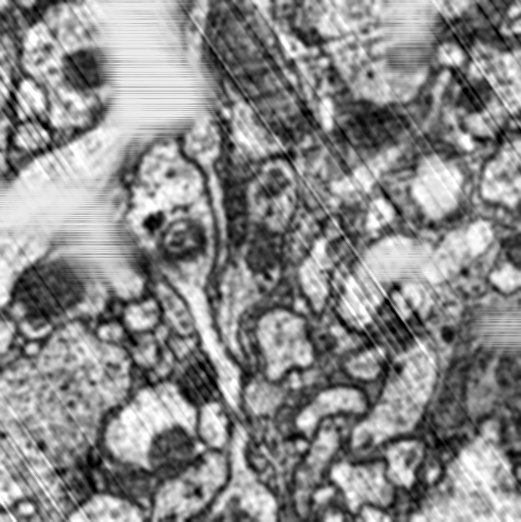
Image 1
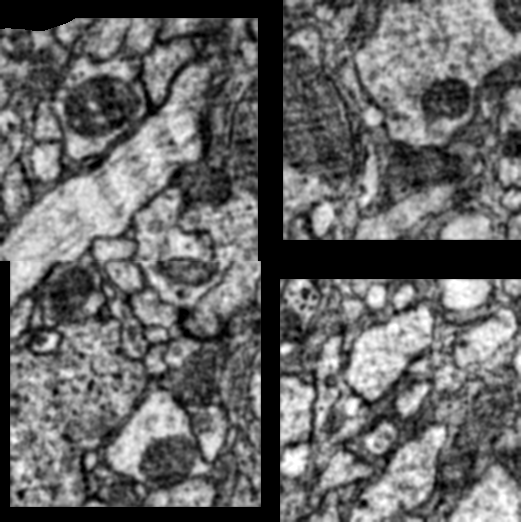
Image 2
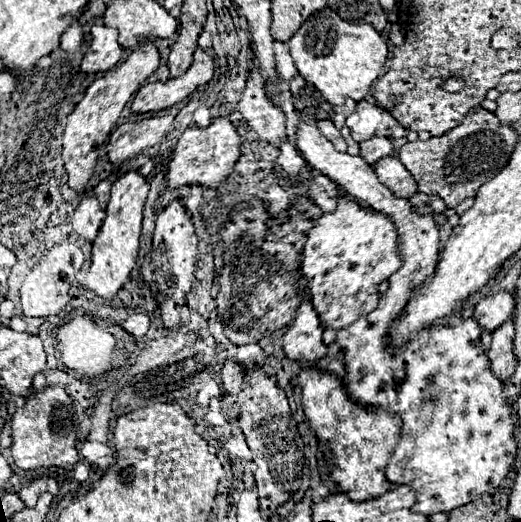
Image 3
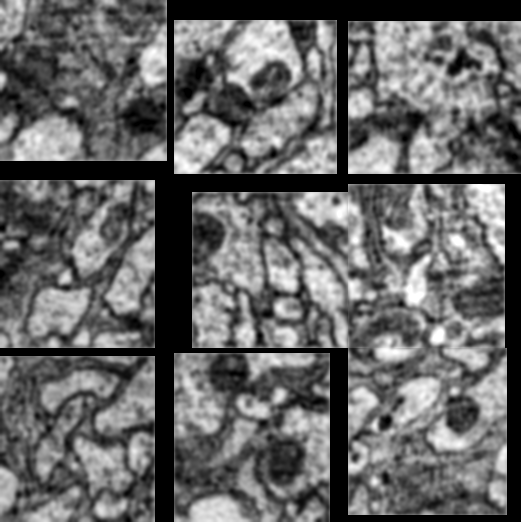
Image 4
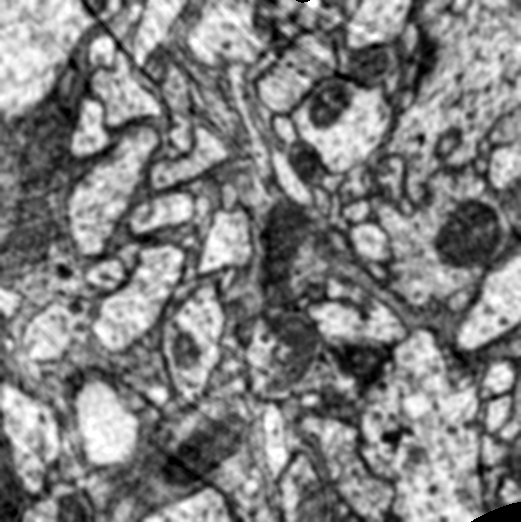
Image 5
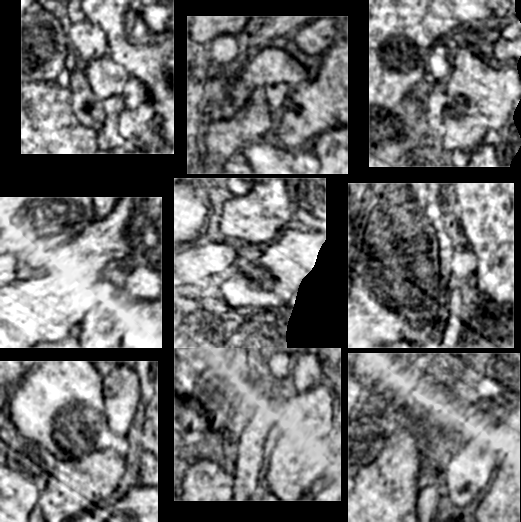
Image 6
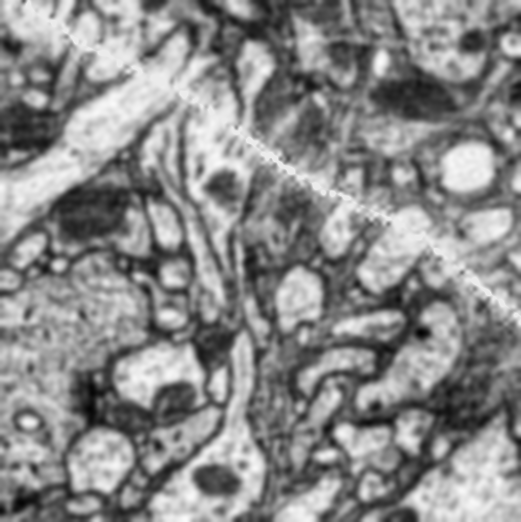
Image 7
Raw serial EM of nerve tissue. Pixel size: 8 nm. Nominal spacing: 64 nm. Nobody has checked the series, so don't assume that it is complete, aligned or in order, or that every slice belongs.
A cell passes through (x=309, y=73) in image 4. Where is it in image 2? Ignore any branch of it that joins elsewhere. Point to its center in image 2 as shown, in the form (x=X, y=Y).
(x=211, y=426)

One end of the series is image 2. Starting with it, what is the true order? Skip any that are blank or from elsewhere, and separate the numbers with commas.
2, 6, 1, 7, 3, 4, 5

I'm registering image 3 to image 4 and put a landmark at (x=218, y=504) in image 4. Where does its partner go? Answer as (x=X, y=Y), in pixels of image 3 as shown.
(x=94, y=369)

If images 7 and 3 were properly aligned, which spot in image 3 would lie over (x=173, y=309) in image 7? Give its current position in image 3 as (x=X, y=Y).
(x=365, y=128)

